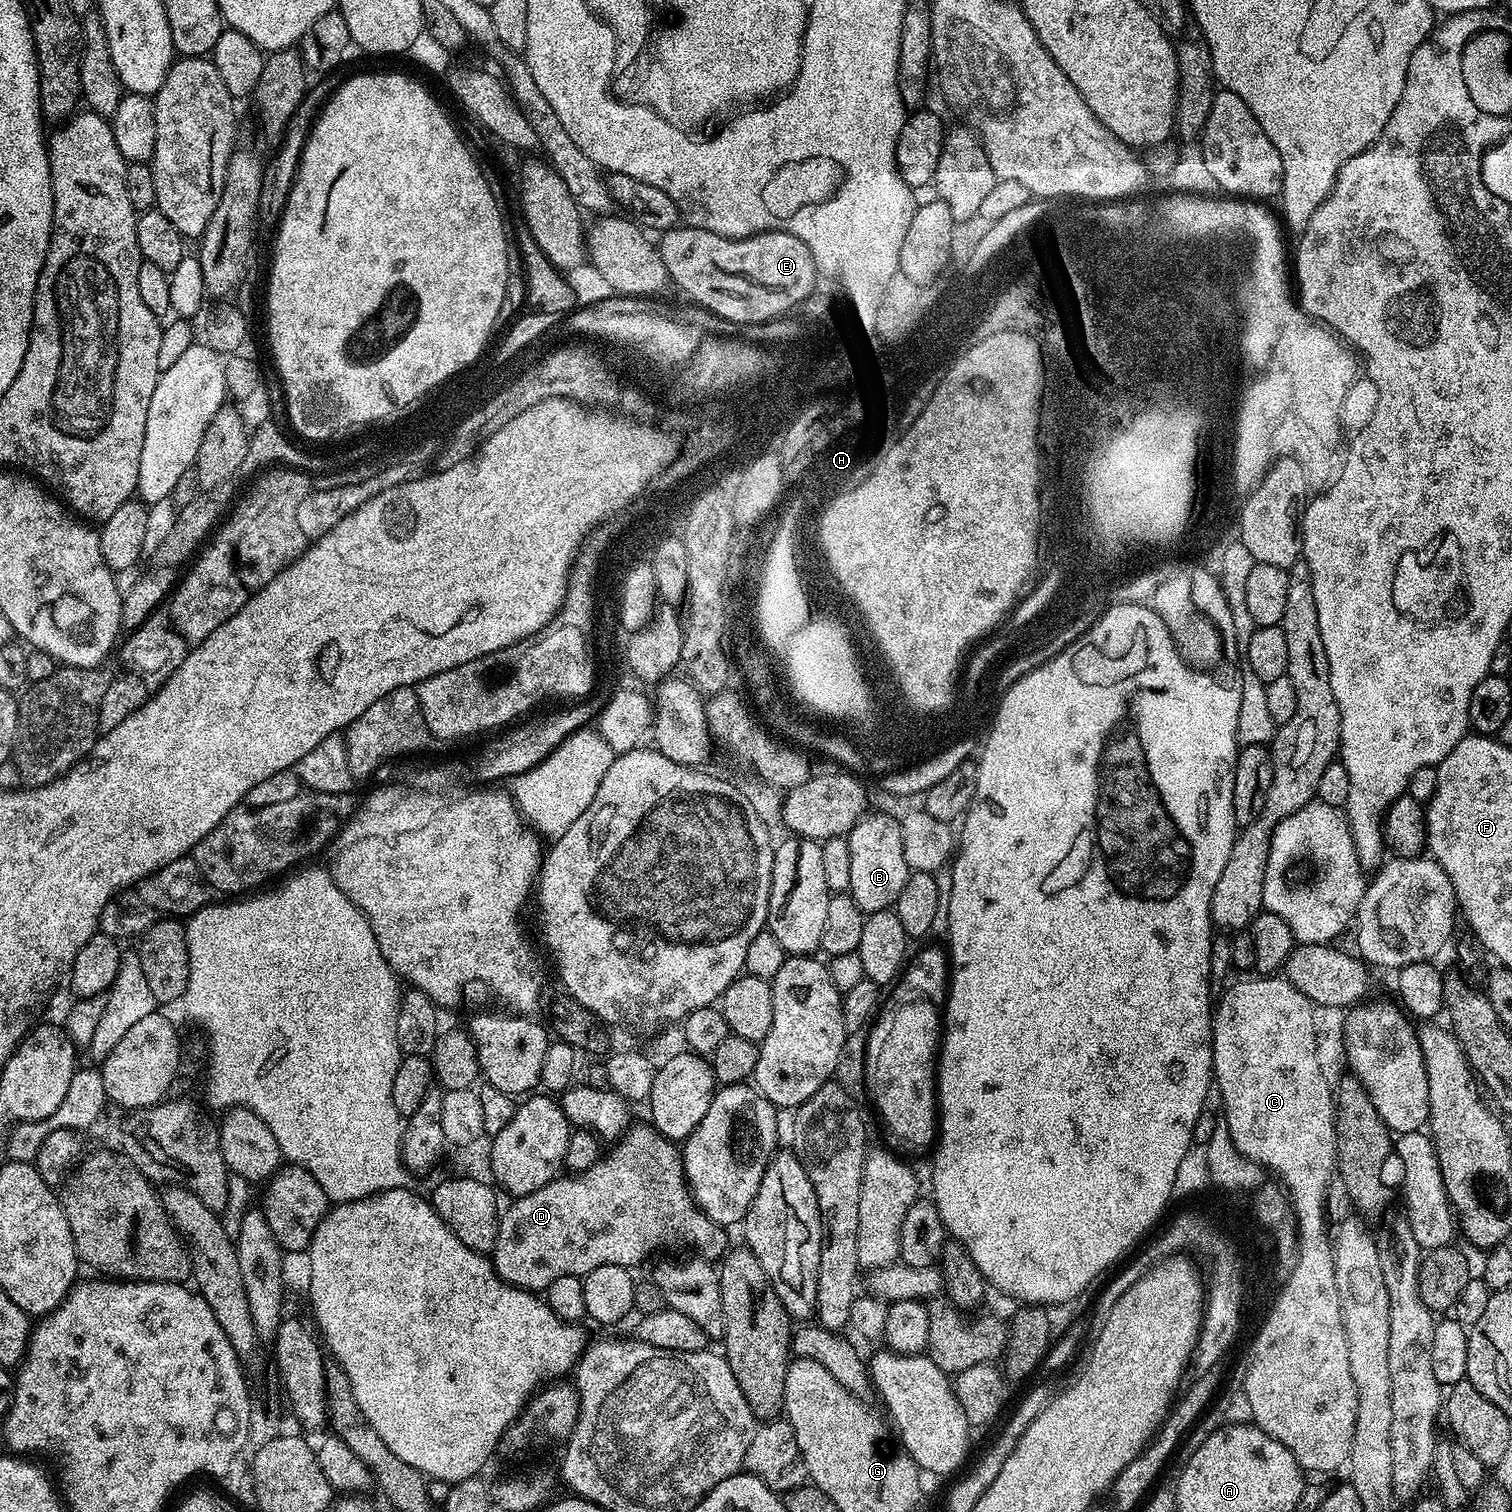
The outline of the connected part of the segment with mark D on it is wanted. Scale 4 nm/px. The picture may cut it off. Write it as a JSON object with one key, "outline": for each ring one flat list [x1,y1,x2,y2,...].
{"outline":[[633,1123,625,1131,624,1135,609,1147,612,1148,609,1152,607,1149,601,1155,600,1160,594,1162,594,1166,590,1166,590,1170,575,1174,561,1174,546,1186,542,1186,525,1196,515,1197,511,1201,512,1205,509,1208,507,1205,501,1211,500,1225,498,1226,498,1242,494,1242,494,1250,490,1254,490,1259,492,1265,496,1267,496,1273,507,1284,512,1285,513,1288,526,1288,529,1292,540,1294,548,1289,550,1282,554,1282,558,1278,566,1278,567,1276,579,1276,583,1278,586,1274,590,1274,590,1270,598,1270,598,1266,622,1266,623,1268,632,1270,635,1269,635,1264,642,1263,651,1252,656,1252,659,1248,664,1248,667,1244,674,1243,675,1240,680,1244,693,1244,700,1251,697,1253,703,1254,705,1257,723,1257,726,1249,729,1247,728,1236,724,1233,727,1231,721,1225,714,1223,701,1208,696,1206,696,1201,692,1198,692,1189,689,1188,688,1182,684,1178,684,1162,681,1149,673,1141,667,1140,659,1130,653,1128,651,1123,635,1124]]}

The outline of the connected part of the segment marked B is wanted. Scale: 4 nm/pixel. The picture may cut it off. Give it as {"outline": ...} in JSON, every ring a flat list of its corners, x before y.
{"outline":[[869,811,857,820,847,834,850,846,850,886,848,892,863,912,886,912,895,905,902,886,910,875,905,855,902,854,900,820,884,812]]}

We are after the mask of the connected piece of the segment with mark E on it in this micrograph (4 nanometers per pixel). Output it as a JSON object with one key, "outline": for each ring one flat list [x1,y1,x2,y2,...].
{"outline":[[675,226,661,231,658,238,658,251,668,271,668,279,685,292,687,299,700,305,731,323,765,323,776,317,791,313,796,305,801,305,809,295,817,291,818,273,806,242,794,234,785,232,760,232,757,236,747,236,741,240,731,240,714,234,710,230,691,226]]}

